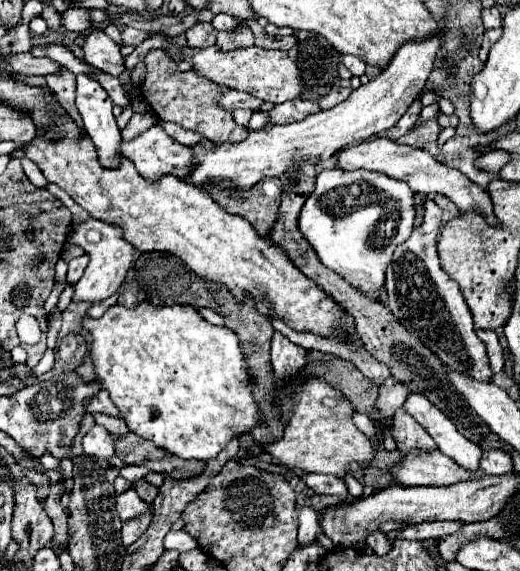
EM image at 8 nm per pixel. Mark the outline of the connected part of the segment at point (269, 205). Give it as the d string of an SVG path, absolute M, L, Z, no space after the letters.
M265 179L245 191L229 191L217 187L205 187L213 199L231 215L239 215L247 219L257 233L267 237L273 229L273 223L279 217L281 205L281 181Z

